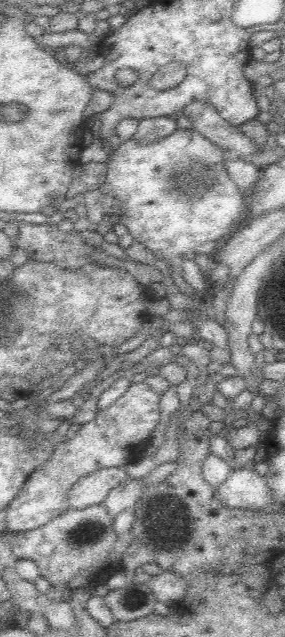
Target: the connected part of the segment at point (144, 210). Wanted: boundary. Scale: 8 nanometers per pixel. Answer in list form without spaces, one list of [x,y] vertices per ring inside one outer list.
[[[177,129],[151,144],[139,143],[133,138],[122,141],[117,149],[110,150],[106,177],[101,183],[103,219],[112,225],[123,224],[132,238],[144,244],[158,259],[180,266],[198,300],[211,295],[212,286],[206,282],[207,276],[203,277],[201,269],[195,266],[194,251],[205,242],[222,243],[236,229],[233,224],[245,213],[245,194],[226,172],[224,159],[223,151],[195,129]]]

